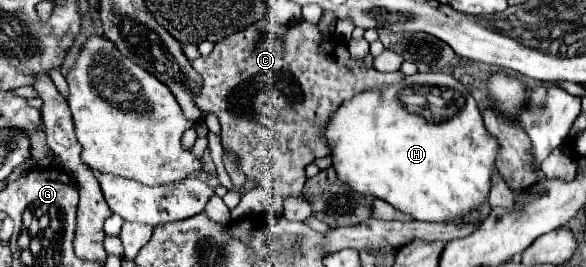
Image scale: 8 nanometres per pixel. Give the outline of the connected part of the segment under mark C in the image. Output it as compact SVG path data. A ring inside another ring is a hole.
M303 19L291 27L275 29L261 29L259 23L249 25L247 29L215 43L215 49L207 57L197 57L191 65L203 77L203 91L197 97L197 105L219 119L223 147L239 155L239 167L247 179L255 179L261 187L271 191L271 207L277 215L283 213L285 197L303 197L301 189L307 179L305 167L317 157L329 155L331 145L323 137L323 129L327 127L331 113L359 91L381 91L383 87L405 79L401 71L381 73L377 69L367 69L363 61L355 61L345 47L333 47L315 25L309 25Z

